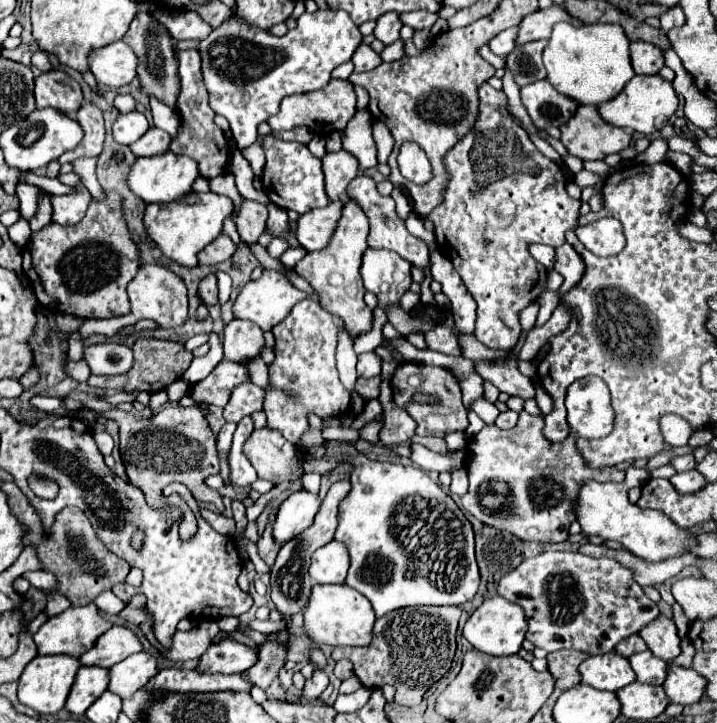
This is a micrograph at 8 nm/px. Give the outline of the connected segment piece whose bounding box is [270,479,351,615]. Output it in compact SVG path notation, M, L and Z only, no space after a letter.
M349 479L333 483L327 491L327 497L323 499L323 505L321 505L319 513L315 515L315 521L311 523L311 527L307 527L303 533L299 533L299 537L295 537L295 539L287 541L285 545L281 545L279 555L275 559L275 565L271 567L270 583L271 599L283 615L295 615L299 609L303 609L309 603L309 595L311 595L311 587L313 587L313 583L309 579L311 555L319 547L323 547L325 543L329 543L333 539L335 529L337 529L337 507L349 495L349 491L351 491Z

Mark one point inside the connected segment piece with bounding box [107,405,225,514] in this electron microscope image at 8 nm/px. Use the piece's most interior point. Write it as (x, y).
(177, 443)

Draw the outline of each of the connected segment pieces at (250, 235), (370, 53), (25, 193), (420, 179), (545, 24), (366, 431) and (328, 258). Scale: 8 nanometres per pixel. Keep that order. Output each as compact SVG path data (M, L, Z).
M243 199L241 209L235 217L235 223L237 223L237 231L245 243L257 243L259 235L265 229L265 221L267 221L267 207L257 201Z
M359 45L359 51L355 51L351 61L355 65L355 73L363 73L363 71L373 71L375 67L379 67L381 57L369 45Z
M19 183L17 185L17 195L21 199L21 215L25 217L25 221L31 221L31 217L37 213L39 207L39 199L45 191L37 185L29 185L29 183Z
M411 141L401 145L397 163L401 174L417 185L424 185L432 178L432 167L426 154Z
M551 5L547 9L539 9L533 11L531 15L527 15L525 19L521 19L519 23L519 33L515 37L515 45L521 47L529 41L537 41L537 39L549 39L551 35L551 27L559 21L567 21L571 25L581 25L581 21L577 21L575 17L571 17L565 9L561 9L559 5Z
M377 417L371 419L369 423L365 423L365 425L359 429L359 437L365 439L365 441L369 441L371 445L377 445L377 443L379 443L379 431L381 431L381 425L383 425L383 423L379 423Z
M347 201L329 247L325 247L323 251L307 253L295 265L295 271L303 279L307 279L309 285L315 289L319 297L319 305L333 317L343 319L343 327L347 327L347 333L351 335L351 339L357 339L359 335L371 331L371 325L373 325L373 309L369 309L363 301L365 289L359 273L361 257L367 249L367 231L369 231L369 225L367 225L365 213L353 201Z

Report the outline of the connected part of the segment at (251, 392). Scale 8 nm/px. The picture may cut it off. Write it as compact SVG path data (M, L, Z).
M245 383L235 387L237 391L233 391L229 403L223 409L223 417L225 421L237 423L239 419L243 419L245 415L251 415L256 411L263 411L264 390L253 383Z

